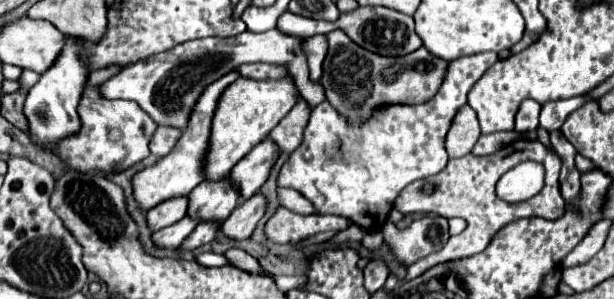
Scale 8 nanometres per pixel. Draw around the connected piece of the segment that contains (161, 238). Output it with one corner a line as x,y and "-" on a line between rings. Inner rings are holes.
185,215
181,221
165,227
165,229
161,229
161,231
157,231
157,233
153,233
153,239
155,239
155,243
161,245
161,247
179,247
179,245
185,241
185,237
187,237
199,223
201,223
199,219
193,219
193,217

